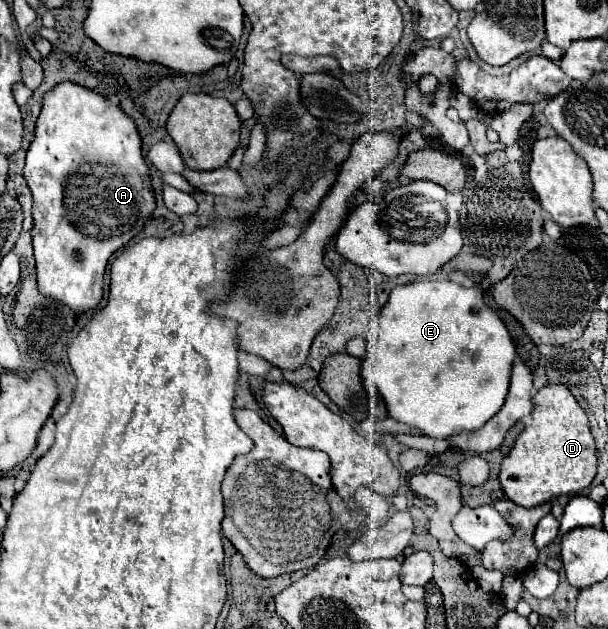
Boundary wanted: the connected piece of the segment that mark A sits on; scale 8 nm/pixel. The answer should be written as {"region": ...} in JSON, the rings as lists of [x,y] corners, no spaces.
{"region":[[[60,82],[44,98],[34,140],[26,152],[24,178],[34,196],[32,236],[40,292],[64,302],[76,314],[94,310],[104,296],[108,258],[144,228],[154,210],[150,172],[142,158],[142,140],[136,124],[104,96],[72,82]]]}

